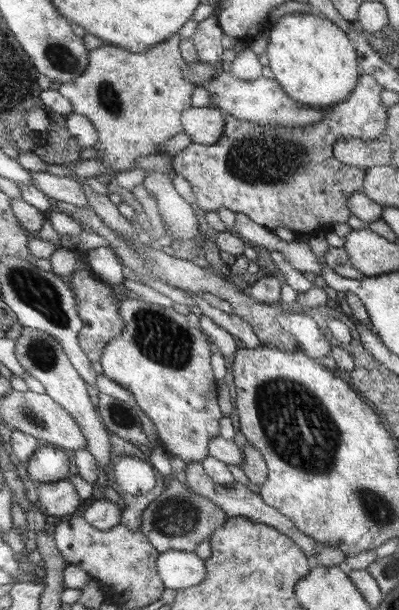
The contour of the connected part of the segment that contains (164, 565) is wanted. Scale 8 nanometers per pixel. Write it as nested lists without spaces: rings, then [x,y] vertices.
[[[163,552],[158,557],[156,566],[164,586],[175,592],[202,584],[207,577],[205,561],[195,552]]]

